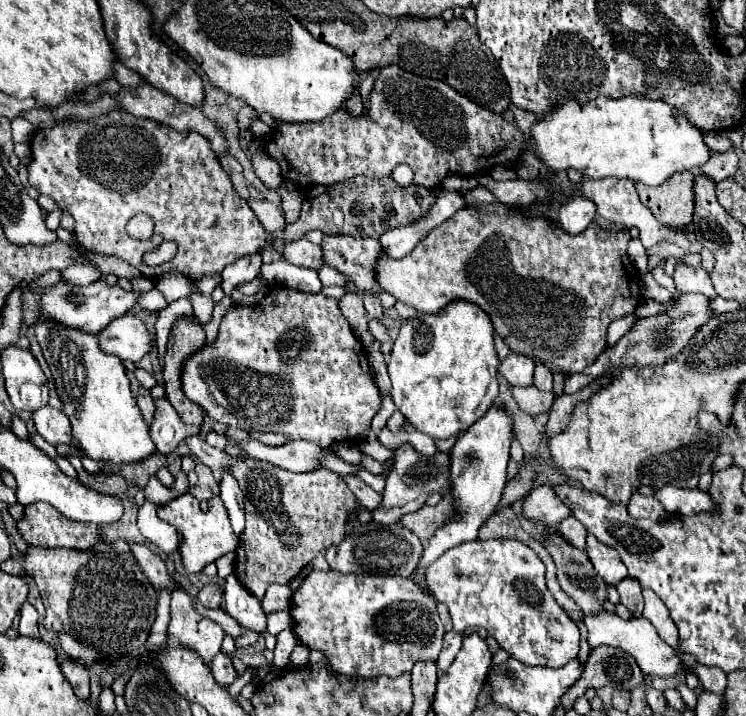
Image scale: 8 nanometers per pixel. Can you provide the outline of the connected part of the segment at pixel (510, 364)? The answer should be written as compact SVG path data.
M510 354L500 364L498 374L504 376L512 386L530 386L534 374L534 362L524 354Z

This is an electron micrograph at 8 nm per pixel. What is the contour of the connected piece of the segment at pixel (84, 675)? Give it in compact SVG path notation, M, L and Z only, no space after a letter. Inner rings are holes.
M64 660L62 662L62 672L64 672L66 680L72 684L74 692L80 698L88 698L90 696L90 674L88 674L88 668L82 662Z

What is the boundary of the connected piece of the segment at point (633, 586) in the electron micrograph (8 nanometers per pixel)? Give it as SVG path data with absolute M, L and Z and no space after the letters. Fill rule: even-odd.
M624 578L616 584L618 594L622 604L634 614L634 616L642 616L644 610L644 600L642 600L642 586L640 582L636 582L636 578Z

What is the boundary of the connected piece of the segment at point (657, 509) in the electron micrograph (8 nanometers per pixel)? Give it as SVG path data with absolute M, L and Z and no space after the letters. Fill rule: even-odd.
M636 492L628 502L628 514L632 518L650 518L658 522L664 516L664 506L654 496L644 496Z

